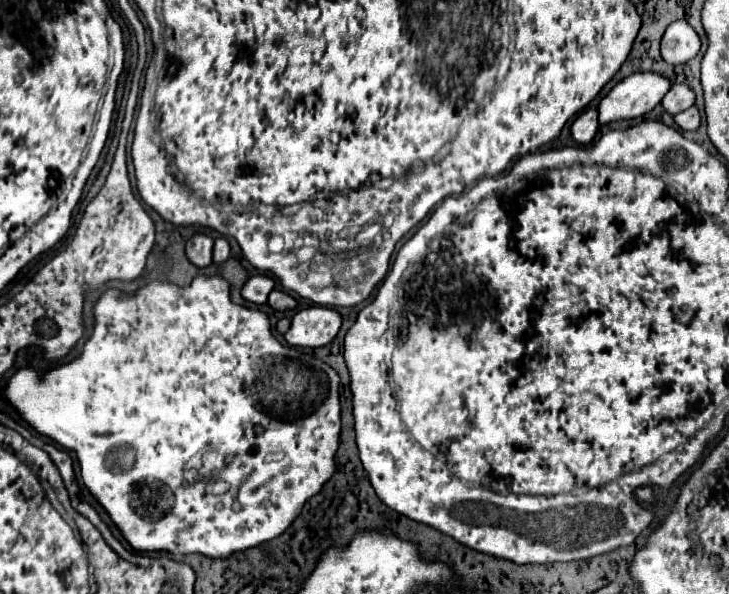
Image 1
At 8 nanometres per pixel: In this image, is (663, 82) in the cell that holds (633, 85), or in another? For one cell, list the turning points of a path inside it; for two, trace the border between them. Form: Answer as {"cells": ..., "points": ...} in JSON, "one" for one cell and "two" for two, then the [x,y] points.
{"cells":"one","points":[[648,86]]}

